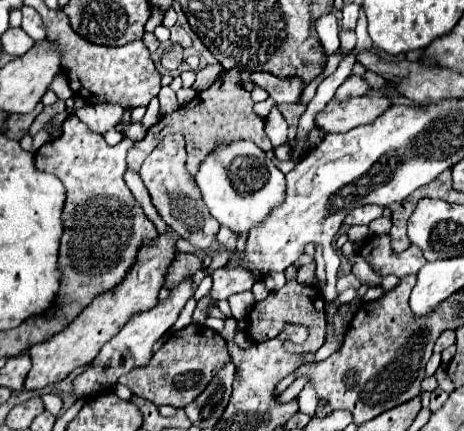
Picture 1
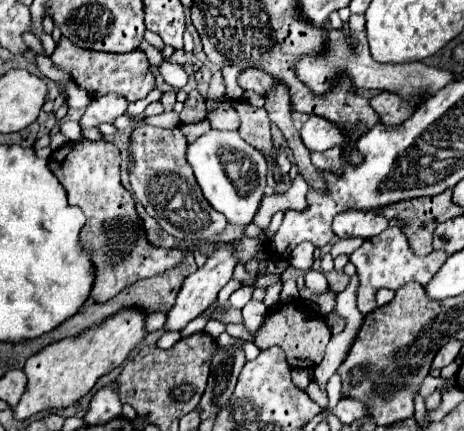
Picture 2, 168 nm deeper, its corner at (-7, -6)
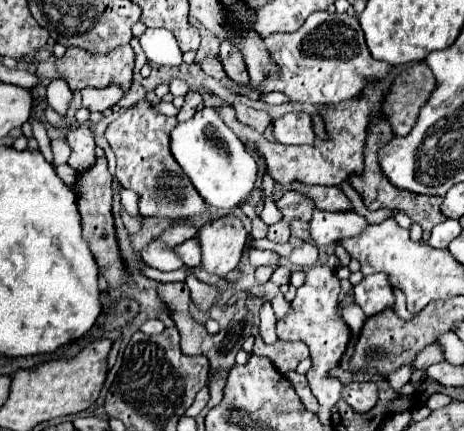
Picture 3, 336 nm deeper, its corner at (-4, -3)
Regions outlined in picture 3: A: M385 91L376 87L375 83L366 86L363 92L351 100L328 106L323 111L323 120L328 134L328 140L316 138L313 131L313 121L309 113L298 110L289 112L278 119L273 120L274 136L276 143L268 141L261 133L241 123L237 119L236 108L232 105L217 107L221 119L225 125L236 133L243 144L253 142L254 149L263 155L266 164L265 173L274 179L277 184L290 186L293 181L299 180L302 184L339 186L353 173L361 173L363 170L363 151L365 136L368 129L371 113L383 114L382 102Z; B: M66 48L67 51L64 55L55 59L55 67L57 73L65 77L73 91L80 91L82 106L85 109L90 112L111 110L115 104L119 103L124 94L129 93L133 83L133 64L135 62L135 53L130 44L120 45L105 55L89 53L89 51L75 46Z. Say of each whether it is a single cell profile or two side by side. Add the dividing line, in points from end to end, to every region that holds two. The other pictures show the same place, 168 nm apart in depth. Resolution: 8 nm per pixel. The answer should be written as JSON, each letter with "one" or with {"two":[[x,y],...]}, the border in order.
{"A":{"two":[[316,138],[311,145],[277,142]]},"B":{"two":[[79,90],[87,86],[99,87],[116,84],[124,93]]}}

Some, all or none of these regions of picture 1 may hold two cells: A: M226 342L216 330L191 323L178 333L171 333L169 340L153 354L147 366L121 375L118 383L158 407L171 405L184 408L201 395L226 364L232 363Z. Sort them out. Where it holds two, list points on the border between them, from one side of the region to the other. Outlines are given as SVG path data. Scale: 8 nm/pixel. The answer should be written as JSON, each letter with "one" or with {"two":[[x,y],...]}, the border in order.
{"A":"one"}

